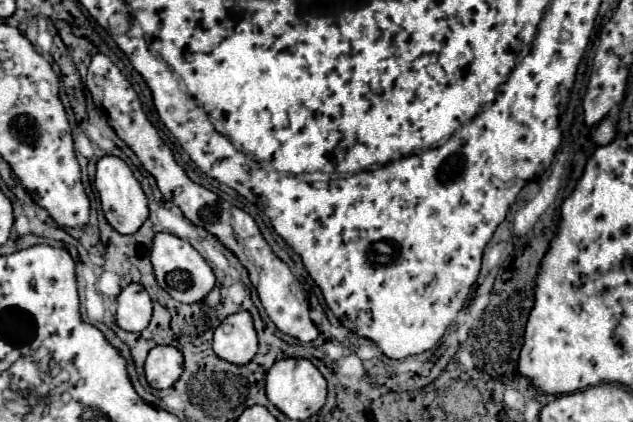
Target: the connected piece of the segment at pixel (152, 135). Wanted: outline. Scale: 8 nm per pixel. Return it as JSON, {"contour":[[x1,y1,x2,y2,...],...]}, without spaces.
{"contour":[[106,54,92,56,86,86,92,92,94,104,100,106,106,112,108,122,116,130,116,134,136,152,142,166,156,178,156,184,158,184,164,200,176,204,190,222,194,222,196,226,206,228,210,234,214,234,246,266,246,270,250,274,250,280,258,290,258,296,260,296,260,302,262,302,264,310,270,316,270,320,278,326,278,330,282,330,284,334,290,334,292,338,298,338,300,342,312,342,318,336,318,328,310,320,308,296,306,296,302,284,290,272,288,264,282,262,272,252,270,244,260,234,260,228,254,222,254,218,248,212,244,212,244,210,232,206,230,202,218,198,208,188,192,182,186,176,186,172,174,160,172,150,162,142,156,128,146,118,146,114,142,110,142,104,140,104,140,98,132,90,132,84,112,64,112,60]]}

